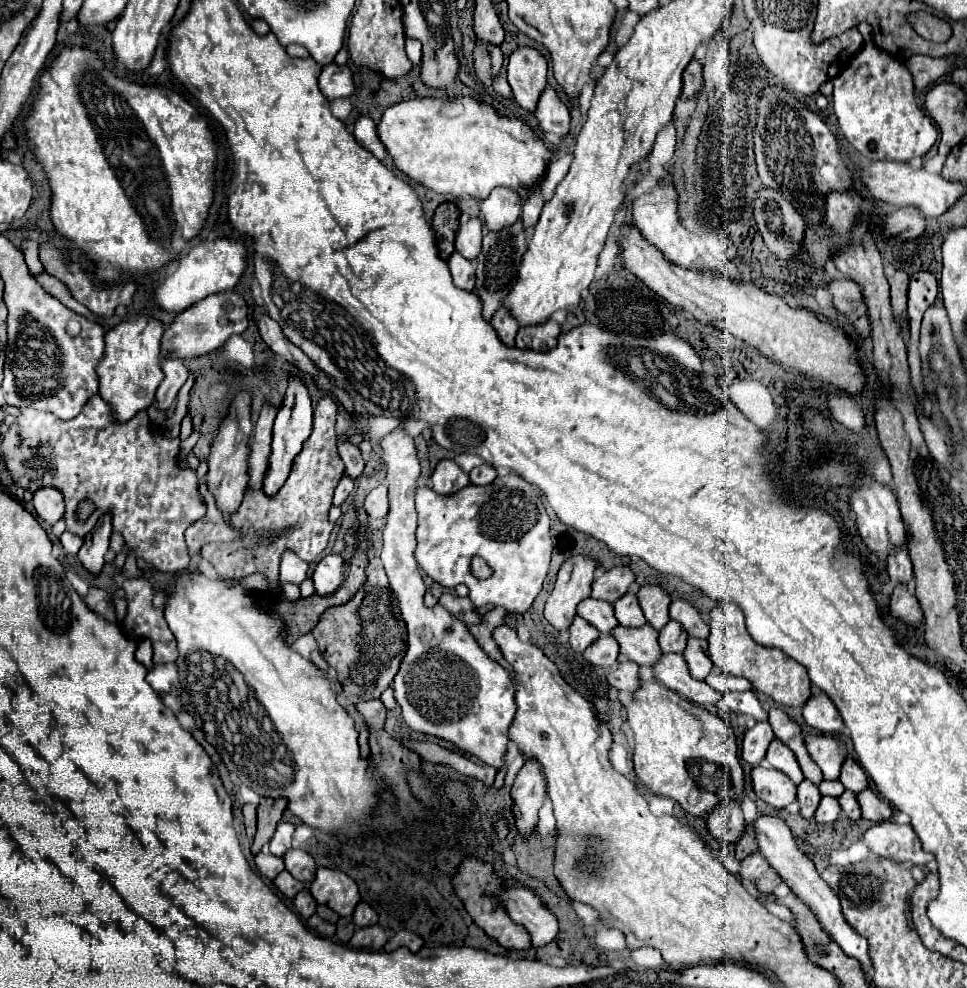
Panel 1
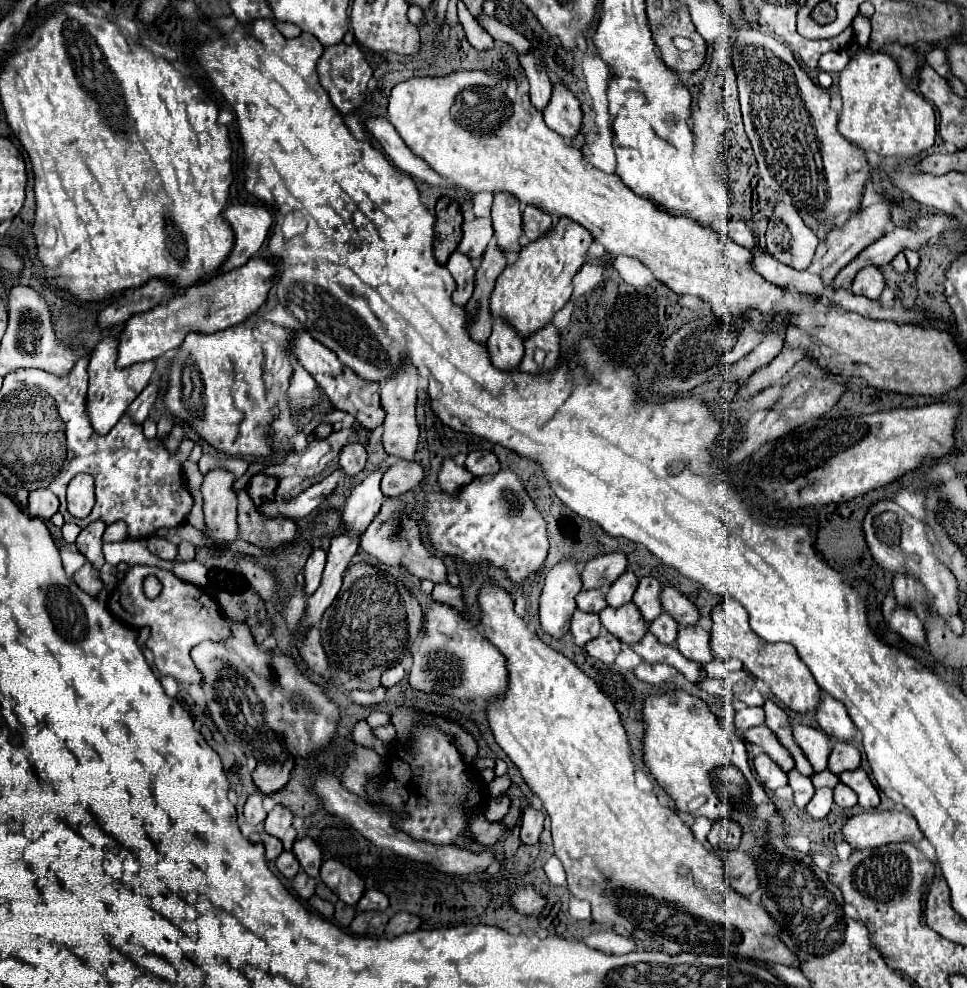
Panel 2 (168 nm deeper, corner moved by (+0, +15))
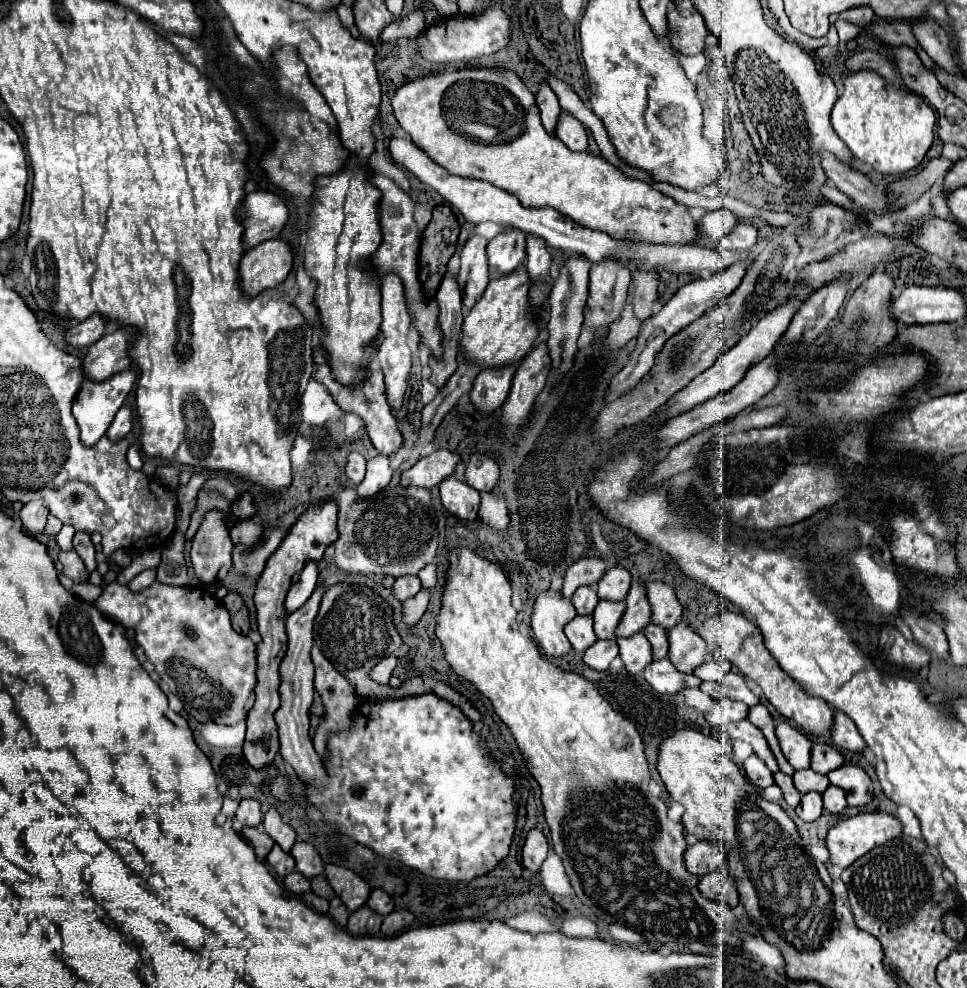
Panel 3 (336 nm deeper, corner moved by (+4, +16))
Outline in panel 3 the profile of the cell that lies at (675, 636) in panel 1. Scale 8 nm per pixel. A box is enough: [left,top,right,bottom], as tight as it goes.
[644,624,668,660]

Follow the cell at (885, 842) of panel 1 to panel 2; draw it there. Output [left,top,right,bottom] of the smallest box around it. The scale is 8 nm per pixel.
[842,811,924,849]

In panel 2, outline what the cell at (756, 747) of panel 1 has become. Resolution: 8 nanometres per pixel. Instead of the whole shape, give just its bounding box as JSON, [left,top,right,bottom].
[734,707,764,731]

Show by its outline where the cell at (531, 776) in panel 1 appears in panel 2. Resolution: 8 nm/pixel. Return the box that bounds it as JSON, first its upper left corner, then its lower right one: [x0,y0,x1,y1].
[520,807,544,845]

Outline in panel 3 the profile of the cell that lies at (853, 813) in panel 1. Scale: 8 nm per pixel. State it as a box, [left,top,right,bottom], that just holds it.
[822,786,848,814]

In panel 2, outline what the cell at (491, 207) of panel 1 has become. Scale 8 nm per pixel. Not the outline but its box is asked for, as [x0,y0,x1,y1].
[492,193,522,253]

